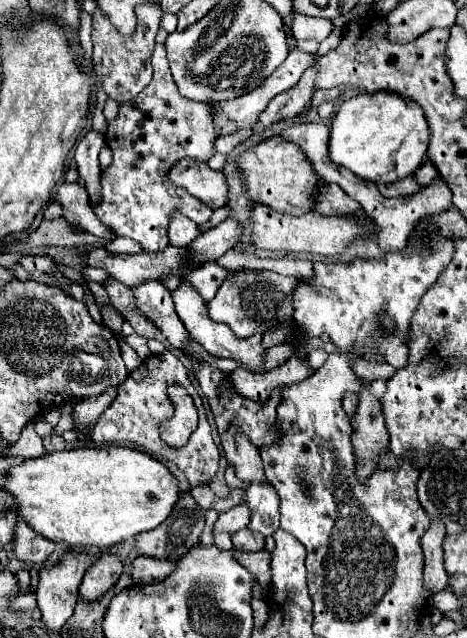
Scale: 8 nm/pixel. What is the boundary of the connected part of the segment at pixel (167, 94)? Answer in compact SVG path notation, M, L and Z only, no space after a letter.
M155 45L153 79L129 103L119 107L117 117L109 123L107 145L113 151L113 161L101 173L101 197L93 205L97 219L117 237L131 237L141 243L143 251L155 253L167 247L167 229L171 215L177 211L197 225L211 219L211 209L189 193L171 187L167 171L183 157L207 161L215 155L215 127L211 121L211 105L189 101L179 95L165 57L165 45Z

